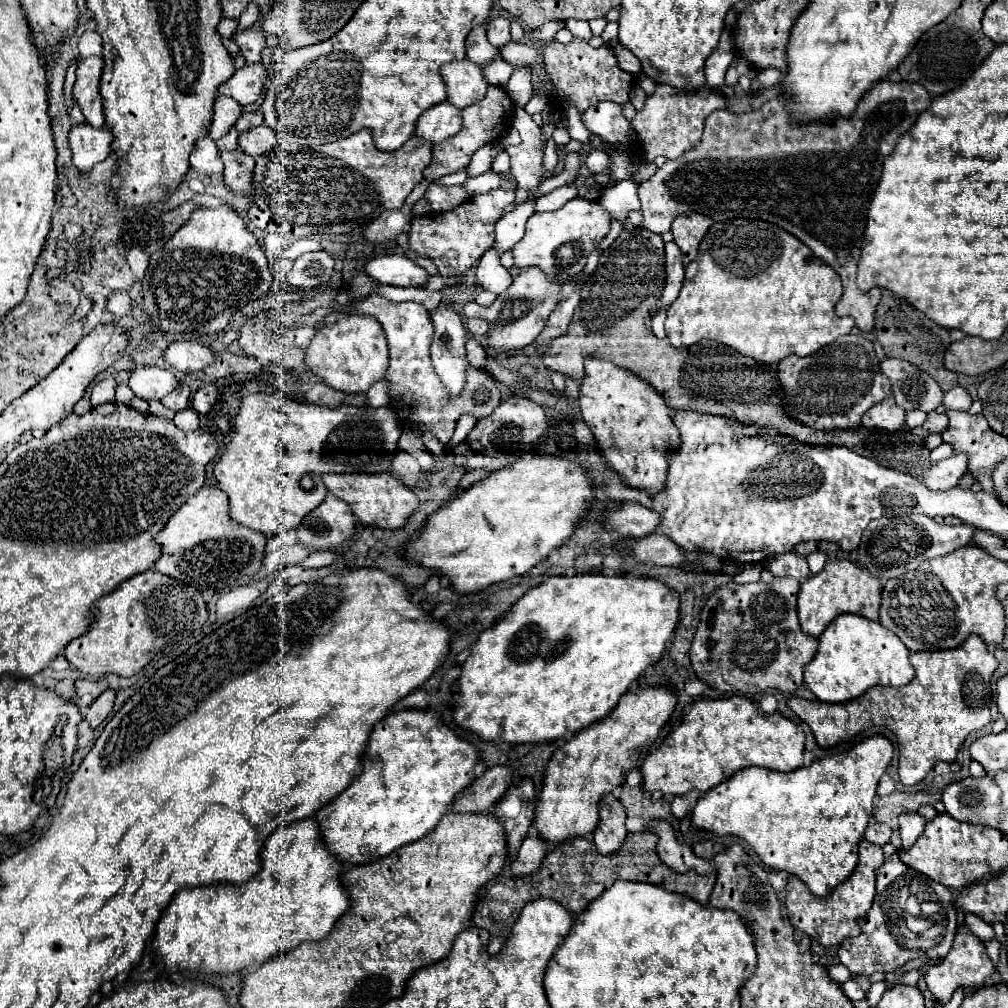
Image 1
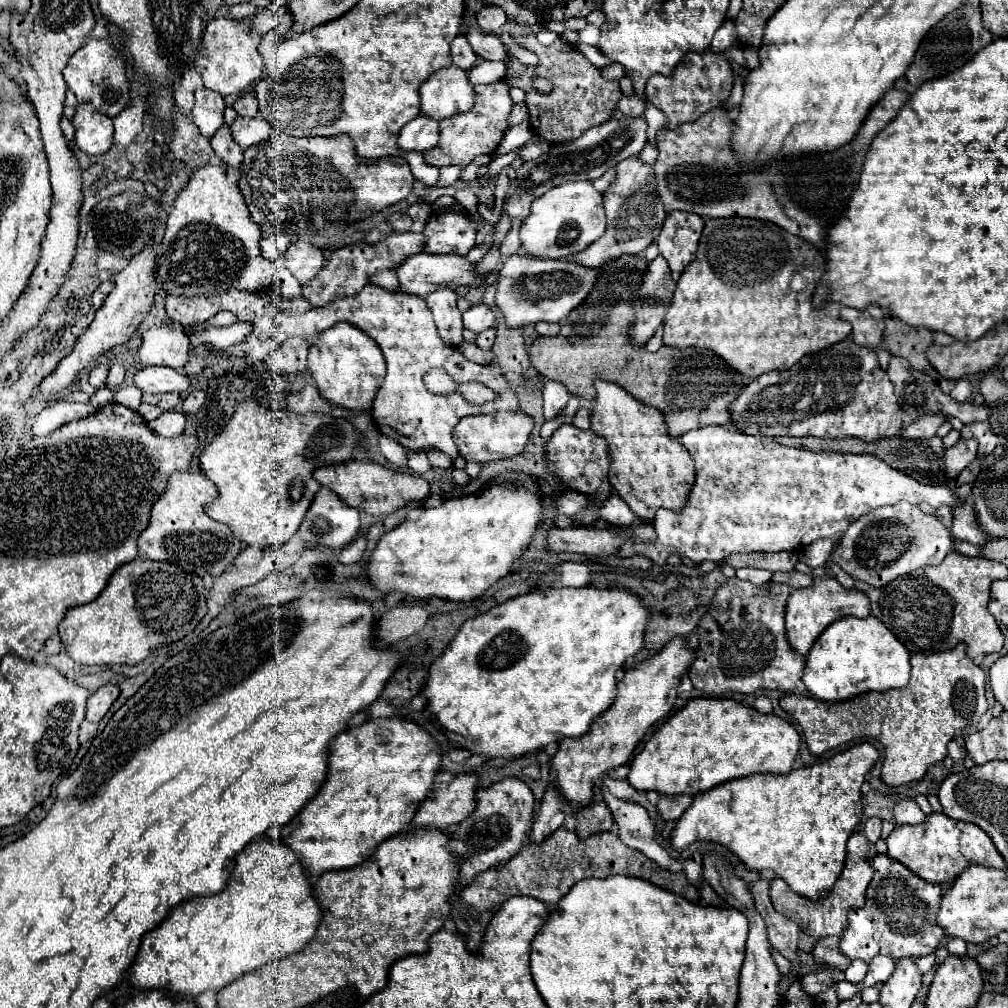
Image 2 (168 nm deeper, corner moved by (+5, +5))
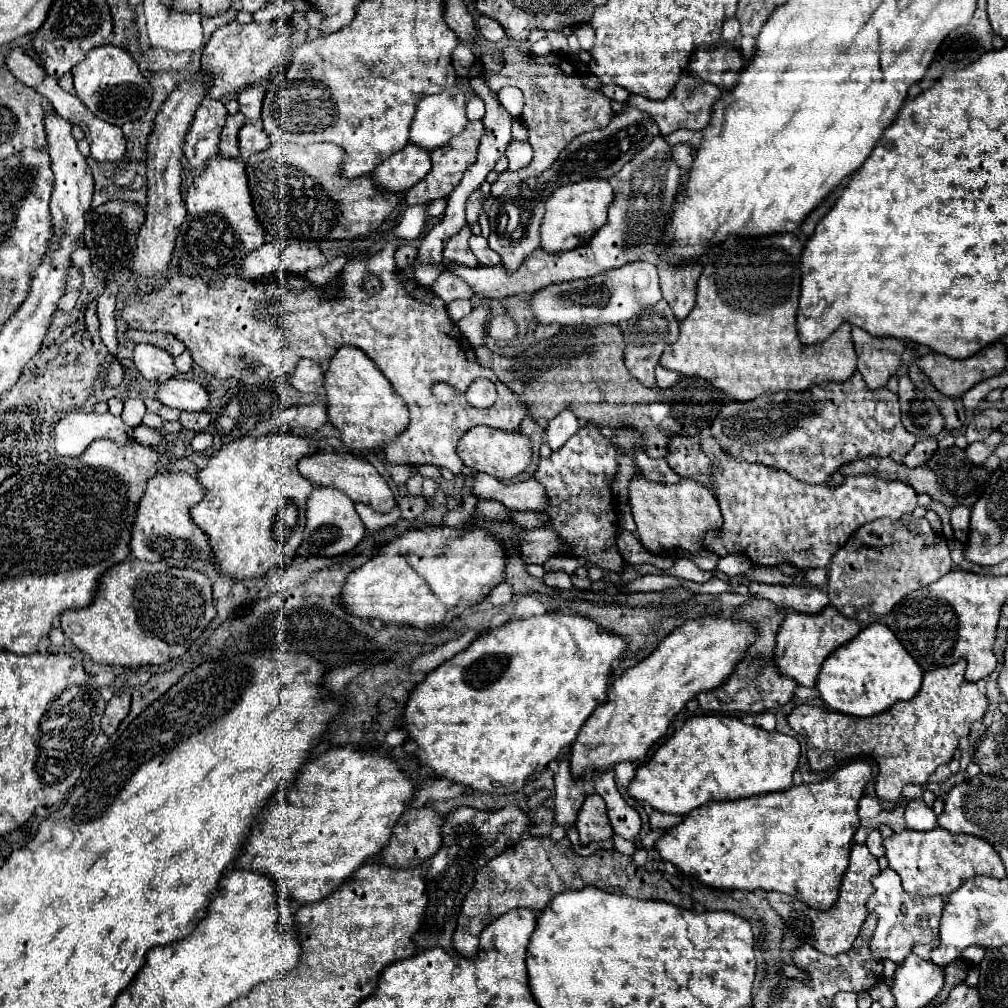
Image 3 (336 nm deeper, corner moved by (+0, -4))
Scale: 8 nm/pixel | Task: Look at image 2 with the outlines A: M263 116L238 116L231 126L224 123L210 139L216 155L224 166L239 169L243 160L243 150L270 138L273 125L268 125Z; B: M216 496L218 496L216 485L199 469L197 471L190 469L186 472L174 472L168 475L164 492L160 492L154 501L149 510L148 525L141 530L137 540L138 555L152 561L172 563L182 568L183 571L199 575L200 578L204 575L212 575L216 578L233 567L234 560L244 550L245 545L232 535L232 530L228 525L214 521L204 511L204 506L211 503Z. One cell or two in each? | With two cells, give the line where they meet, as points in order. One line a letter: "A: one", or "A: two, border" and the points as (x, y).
A: two, border (231, 126), (230, 132), (232, 137), (243, 149)
B: one

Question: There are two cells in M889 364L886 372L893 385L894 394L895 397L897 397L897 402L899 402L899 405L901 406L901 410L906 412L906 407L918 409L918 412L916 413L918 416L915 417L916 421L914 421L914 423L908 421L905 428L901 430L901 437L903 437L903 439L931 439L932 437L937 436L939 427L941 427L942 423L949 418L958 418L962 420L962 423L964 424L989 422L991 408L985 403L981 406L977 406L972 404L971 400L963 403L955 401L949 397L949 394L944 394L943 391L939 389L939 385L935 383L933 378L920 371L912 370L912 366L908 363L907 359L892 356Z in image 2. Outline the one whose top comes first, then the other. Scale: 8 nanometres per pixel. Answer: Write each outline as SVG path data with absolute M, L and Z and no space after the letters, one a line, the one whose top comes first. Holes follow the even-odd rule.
M892 356L889 364L886 372L893 385L897 402L899 402L901 410L904 412L907 411L906 407L914 407L914 409L918 409L916 413L918 416L924 416L925 414L942 414L946 419L958 418L962 420L964 424L989 422L991 408L985 403L977 406L972 404L971 400L963 403L955 401L949 397L949 394L944 394L943 391L939 389L939 385L935 383L933 378L920 371L912 370L912 366L908 363L907 359Z
M925 414L916 416L914 423L906 423L905 428L901 430L901 437L907 440L931 439L937 436L937 431L946 420L942 414Z

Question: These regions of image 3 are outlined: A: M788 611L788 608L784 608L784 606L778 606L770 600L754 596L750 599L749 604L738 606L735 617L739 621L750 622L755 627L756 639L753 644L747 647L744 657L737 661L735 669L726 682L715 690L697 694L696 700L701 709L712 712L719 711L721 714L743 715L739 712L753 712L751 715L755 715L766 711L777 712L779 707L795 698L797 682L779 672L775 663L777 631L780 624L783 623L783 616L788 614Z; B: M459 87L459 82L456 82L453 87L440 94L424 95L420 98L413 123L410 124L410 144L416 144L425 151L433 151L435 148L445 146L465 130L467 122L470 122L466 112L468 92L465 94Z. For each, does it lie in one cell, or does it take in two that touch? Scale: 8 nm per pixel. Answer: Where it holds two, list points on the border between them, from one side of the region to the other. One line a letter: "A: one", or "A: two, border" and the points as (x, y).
A: one
B: one

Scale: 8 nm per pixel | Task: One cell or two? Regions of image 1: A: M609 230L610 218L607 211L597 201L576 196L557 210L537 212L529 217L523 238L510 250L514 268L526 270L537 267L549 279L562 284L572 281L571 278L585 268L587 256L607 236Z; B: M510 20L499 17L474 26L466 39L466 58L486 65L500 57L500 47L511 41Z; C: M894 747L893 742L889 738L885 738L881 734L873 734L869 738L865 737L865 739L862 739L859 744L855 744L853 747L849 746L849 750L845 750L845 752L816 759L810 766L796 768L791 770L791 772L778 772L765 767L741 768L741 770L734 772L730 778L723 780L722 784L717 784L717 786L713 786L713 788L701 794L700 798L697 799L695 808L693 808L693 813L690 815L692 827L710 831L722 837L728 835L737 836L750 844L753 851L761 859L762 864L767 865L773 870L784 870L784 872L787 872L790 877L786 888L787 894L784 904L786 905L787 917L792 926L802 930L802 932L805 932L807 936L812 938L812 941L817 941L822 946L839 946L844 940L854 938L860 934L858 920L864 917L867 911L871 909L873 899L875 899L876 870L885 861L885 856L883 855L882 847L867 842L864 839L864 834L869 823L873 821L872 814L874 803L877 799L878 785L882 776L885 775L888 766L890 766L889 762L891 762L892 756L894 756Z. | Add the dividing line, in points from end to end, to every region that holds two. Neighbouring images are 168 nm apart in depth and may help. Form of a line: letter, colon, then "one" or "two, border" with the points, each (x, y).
A: one
B: two, border (487, 22), (485, 35), (492, 43), (499, 47)
C: two, border (863, 839), (857, 846), (855, 867), (823, 896), (813, 893), (796, 875), (789, 875)

